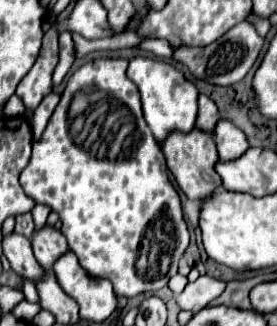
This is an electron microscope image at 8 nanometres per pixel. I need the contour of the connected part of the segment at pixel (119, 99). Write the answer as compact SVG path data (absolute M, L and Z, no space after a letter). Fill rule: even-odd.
M95 59L79 67L51 115L41 139L33 145L29 165L21 171L25 193L59 213L61 233L81 267L99 279L113 283L117 297L137 297L163 289L177 273L179 259L189 245L189 229L183 219L181 199L169 181L169 169L149 125L141 113L139 91L127 77L127 59Z

